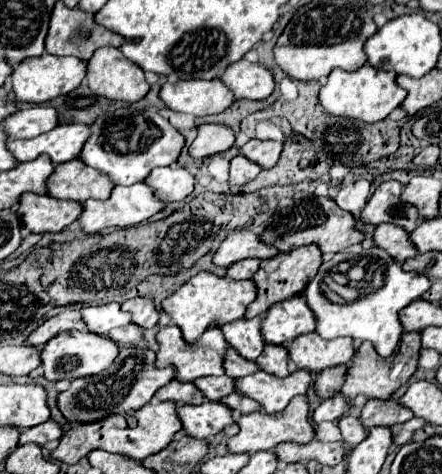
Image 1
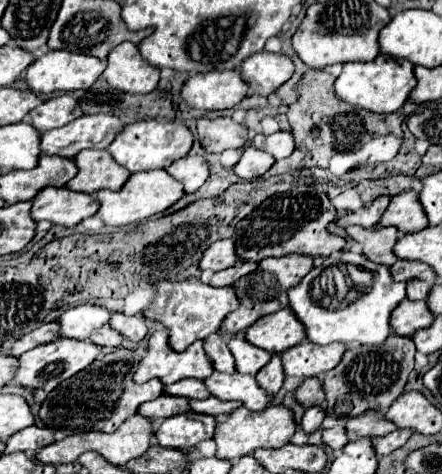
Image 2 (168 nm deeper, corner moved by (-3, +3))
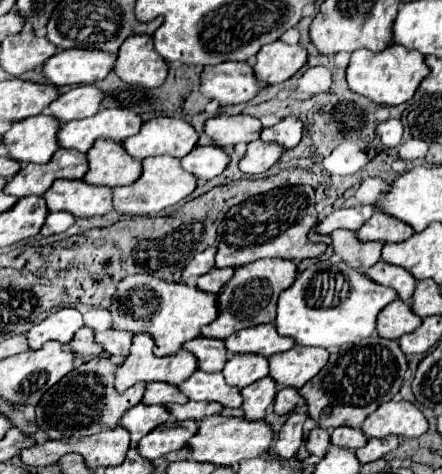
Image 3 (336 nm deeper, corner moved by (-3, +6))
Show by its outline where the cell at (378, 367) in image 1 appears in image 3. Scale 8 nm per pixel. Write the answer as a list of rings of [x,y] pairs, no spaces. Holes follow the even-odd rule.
[[[374,333],[356,345],[338,347],[330,355],[322,373],[318,373],[318,377],[310,379],[300,389],[300,395],[308,403],[310,417],[316,419],[320,427],[336,429],[340,425],[350,425],[358,429],[372,411],[398,393],[406,369],[408,361],[398,341],[384,339]]]

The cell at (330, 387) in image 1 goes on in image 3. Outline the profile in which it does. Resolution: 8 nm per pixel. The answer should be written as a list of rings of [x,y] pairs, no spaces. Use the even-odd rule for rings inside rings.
[[[282,387],[276,395],[276,401],[274,401],[274,411],[278,415],[284,415],[284,413],[292,413],[294,409],[306,405],[306,401],[300,397],[298,389],[294,387]]]

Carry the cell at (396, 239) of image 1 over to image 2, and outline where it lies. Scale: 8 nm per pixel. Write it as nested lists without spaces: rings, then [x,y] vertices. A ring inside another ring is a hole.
[[[348,226],[346,234],[362,244],[362,254],[368,260],[374,260],[374,264],[386,264],[392,266],[396,262],[396,256],[392,254],[394,242],[396,242],[396,228],[374,228],[366,230],[360,226]]]

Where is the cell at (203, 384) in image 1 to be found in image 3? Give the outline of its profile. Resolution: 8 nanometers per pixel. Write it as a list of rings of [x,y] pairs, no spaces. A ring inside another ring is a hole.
[[[148,383],[142,403],[146,405],[168,405],[168,403],[186,403],[188,397],[170,383]]]

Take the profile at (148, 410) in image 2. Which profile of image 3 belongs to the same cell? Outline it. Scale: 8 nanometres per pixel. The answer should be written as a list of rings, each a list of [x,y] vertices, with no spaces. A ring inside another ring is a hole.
[[[138,403],[132,409],[128,409],[122,415],[122,427],[126,427],[132,435],[132,445],[136,447],[138,441],[150,433],[152,429],[156,429],[158,425],[166,423],[170,419],[170,411],[164,405],[144,405]]]

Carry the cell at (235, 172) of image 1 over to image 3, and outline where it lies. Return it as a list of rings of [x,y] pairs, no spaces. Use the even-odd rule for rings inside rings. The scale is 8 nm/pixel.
[[[250,141],[246,147],[246,155],[240,159],[242,173],[264,173],[268,171],[282,155],[282,147],[264,141]]]

